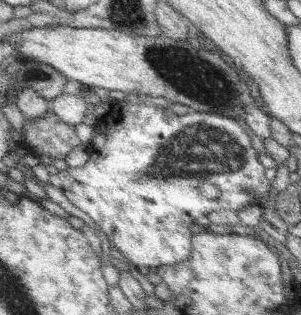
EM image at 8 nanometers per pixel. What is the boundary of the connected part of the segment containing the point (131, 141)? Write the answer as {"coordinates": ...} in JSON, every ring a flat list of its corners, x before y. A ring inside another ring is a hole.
{"coordinates":[[135,93,132,95,113,95,109,101,111,105,109,115,107,118,100,120,94,129,93,141,89,144,89,162,83,168,67,168,64,171,57,172,50,176,48,182,54,187,61,189,72,205,93,219,96,225,109,237,109,240,113,242,118,252,142,271,149,267,160,268,184,262,192,254,192,241,195,235,195,230,192,229,192,226,196,224,195,219,197,217,209,215,213,211,230,210,231,212,239,213,241,209,247,209,251,205,261,206,265,202,266,195,272,191,272,181,269,181,267,175,265,175,267,169,259,161,259,155,253,149,253,145,251,145,249,133,237,121,228,116,209,114,205,111,186,111,189,115,175,115,170,109,161,109,153,107,149,103,144,103,146,97],[205,182,214,183,219,187,221,195,217,199,209,199,201,193,200,187]]}

